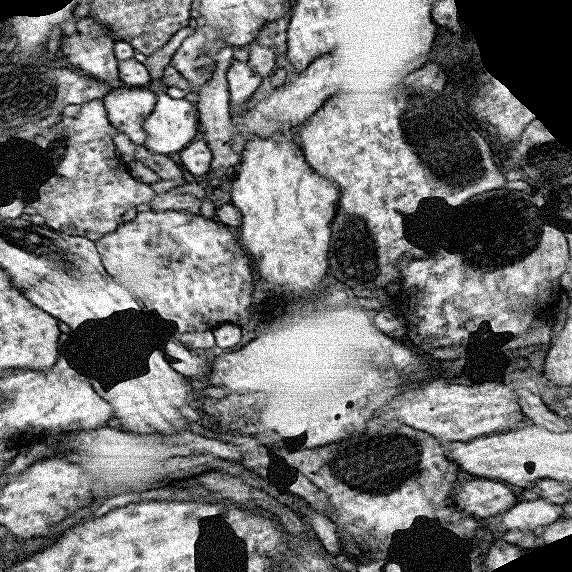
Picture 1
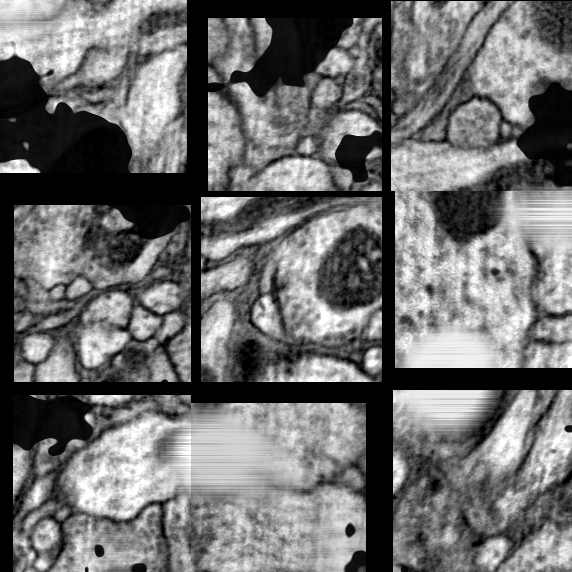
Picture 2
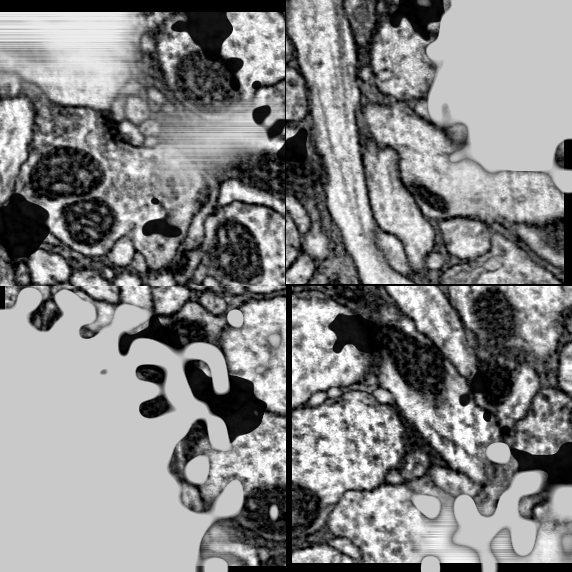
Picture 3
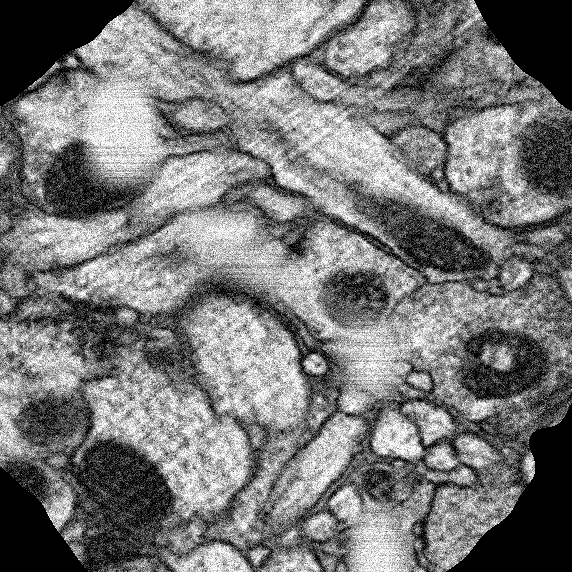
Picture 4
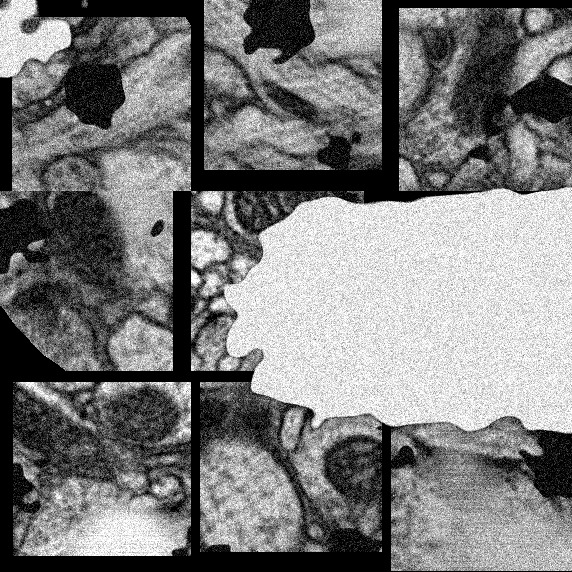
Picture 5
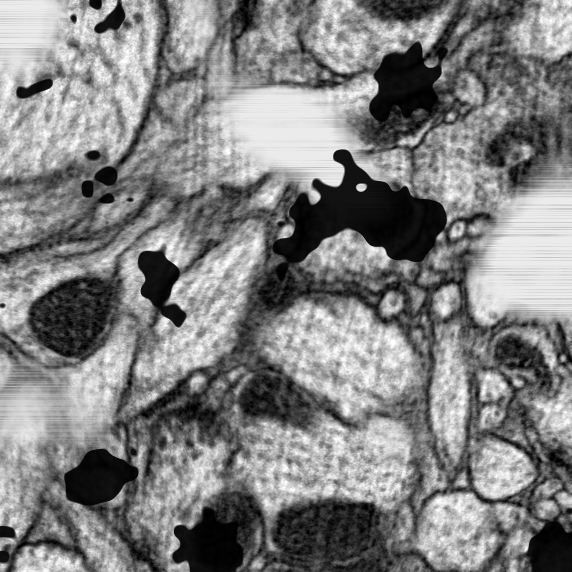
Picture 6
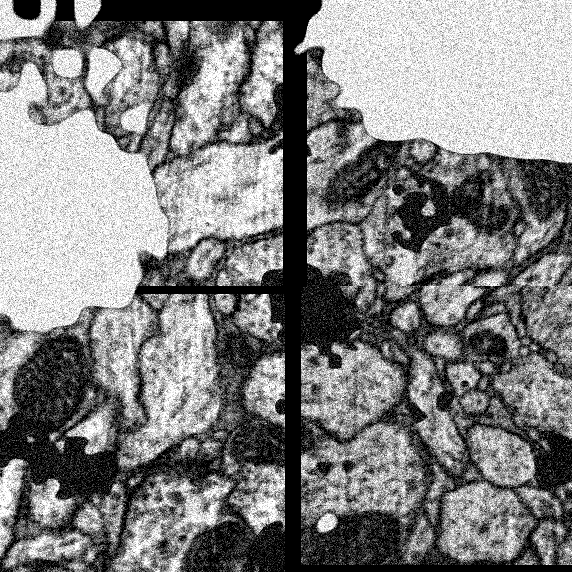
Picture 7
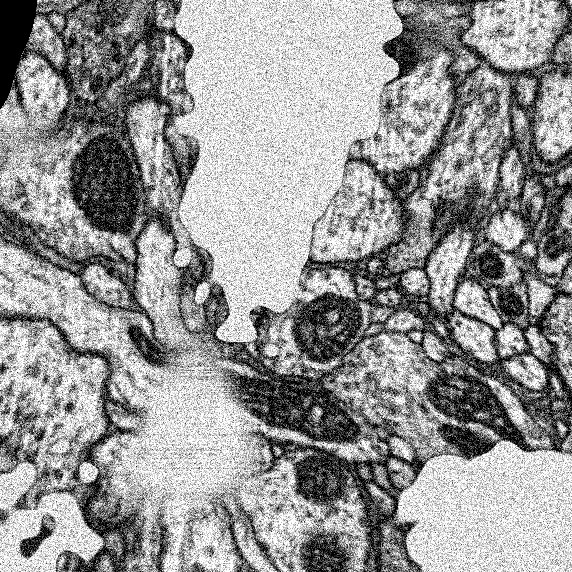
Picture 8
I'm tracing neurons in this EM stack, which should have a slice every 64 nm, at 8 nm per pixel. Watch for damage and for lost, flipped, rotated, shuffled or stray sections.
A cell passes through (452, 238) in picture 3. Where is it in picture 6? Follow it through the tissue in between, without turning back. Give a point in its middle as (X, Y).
(116, 208)

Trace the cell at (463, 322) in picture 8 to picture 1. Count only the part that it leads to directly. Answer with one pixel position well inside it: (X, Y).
(128, 106)

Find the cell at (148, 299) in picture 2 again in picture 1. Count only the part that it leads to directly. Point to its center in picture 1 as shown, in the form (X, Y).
(96, 55)

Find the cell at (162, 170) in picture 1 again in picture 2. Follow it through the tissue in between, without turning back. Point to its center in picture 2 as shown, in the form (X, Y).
(22, 320)

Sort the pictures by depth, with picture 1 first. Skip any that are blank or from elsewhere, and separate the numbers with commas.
1, 7, 6, 4, 2, 8, 5, 3

